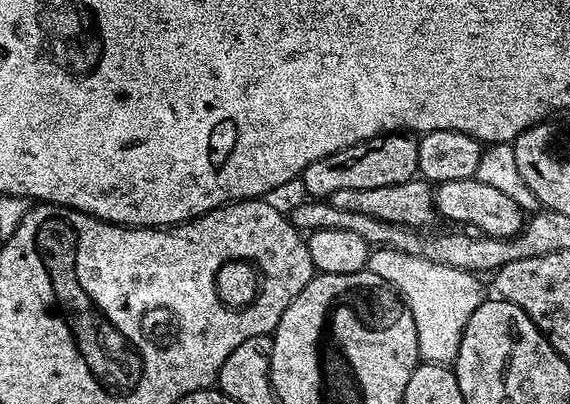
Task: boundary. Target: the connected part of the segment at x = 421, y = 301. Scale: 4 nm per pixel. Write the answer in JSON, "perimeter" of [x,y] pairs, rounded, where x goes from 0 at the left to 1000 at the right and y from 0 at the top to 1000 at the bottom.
{"perimeter":[[[689,611],[654,619],[646,636],[644,668],[670,686],[719,765],[719,775],[726,785],[726,804],[733,814],[733,864],[739,891],[747,899],[798,901],[804,854],[811,844],[811,824],[818,814],[818,795],[825,795],[825,775],[832,775],[832,765],[839,765],[839,755],[847,750],[853,738],[849,710],[842,703],[844,683],[826,671],[768,656],[761,646],[747,646],[740,636],[719,636],[719,626],[695,621]]]}

